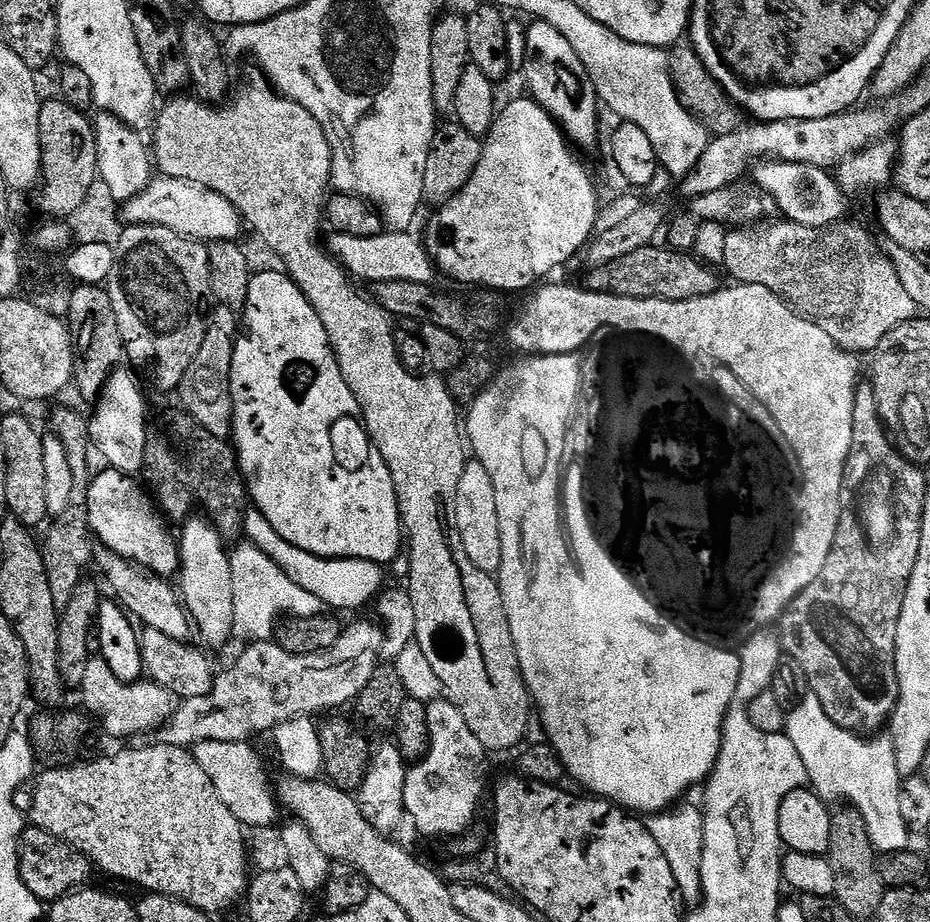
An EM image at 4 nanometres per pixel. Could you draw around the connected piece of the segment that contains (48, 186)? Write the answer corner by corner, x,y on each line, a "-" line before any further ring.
45,99
40,105
38,130
42,146
40,163
40,208
45,217
68,218
82,206
90,186
98,178
98,150
96,129
85,113
78,111
64,100

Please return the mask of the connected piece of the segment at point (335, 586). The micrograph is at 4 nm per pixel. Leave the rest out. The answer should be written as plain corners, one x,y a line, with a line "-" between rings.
255,510
245,511
243,535
257,548
262,550
286,573
291,580
298,582
306,594
314,594
329,609
331,608
360,608
363,604
371,605
380,596
385,587
384,572
381,565
369,560
328,560
325,556
315,556
282,538
270,522

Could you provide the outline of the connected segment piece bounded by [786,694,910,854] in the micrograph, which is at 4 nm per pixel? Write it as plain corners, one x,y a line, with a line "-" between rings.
811,694
805,695
788,712
786,735
790,738
790,742
794,742
794,748
798,750
806,766
811,791
825,802
844,800
840,802
855,808
866,822
870,842
876,847
877,853
902,852
909,847
910,833
906,826
906,818
902,818
902,802
900,801
902,777
898,770
898,762
894,758
894,746
887,735
865,738
863,735
846,731
829,718
826,710
822,710
822,702
818,702
818,698

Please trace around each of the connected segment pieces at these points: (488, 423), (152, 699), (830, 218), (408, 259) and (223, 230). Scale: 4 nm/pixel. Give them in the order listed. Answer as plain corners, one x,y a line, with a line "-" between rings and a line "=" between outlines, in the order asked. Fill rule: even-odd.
739,282
733,283
733,288
728,286
721,287
719,292
710,294
706,298
694,298
693,300
687,300
686,302
674,302
673,300
643,300
642,298
618,298
617,296
611,296
610,294
594,294
588,291
583,286
577,286
575,288
572,284
548,284
545,283
545,288
537,287
535,291
531,293
532,297
521,306
516,312
516,317
512,320
512,325
508,328
508,340
517,348
520,352
529,352
530,355
525,360
516,360
509,368
504,368
495,373
492,379
481,388
479,394
475,400
471,401
467,405
468,408
468,424
466,420
466,440
470,445
471,455
478,462
482,462
482,466
486,466
486,474
490,474
490,478
494,482
494,496
498,502
498,526
500,527
500,533
502,534
502,566
498,573
498,587
500,589
500,600
504,603
504,615
508,621
508,636
514,642
516,647
516,657
520,663
520,672
524,676
524,681
528,687
528,695
534,705
535,711
540,711
538,716
539,723
544,725
546,734
548,735
548,743
551,744
555,752
560,756
560,761
564,764
564,771
573,776
581,783
584,790
587,790
593,797
603,798
625,810
631,810
636,814
651,814
661,813
665,810
671,809
673,805
680,799
679,796
683,792
691,790
695,784
703,785
711,776
712,771
716,769
716,764
720,761
720,743
724,741
724,719
728,716
728,708
731,706
731,702
735,697
738,690
738,684
740,680
740,661
739,659
732,658
731,654
724,648
739,649
741,645
744,645
747,640
762,631
760,624
772,624
775,625
777,621
781,619
784,612
792,603
794,598
798,598
806,590
806,586
810,586
810,582
814,582
814,578
818,578
818,574
822,574
822,566
826,566
826,560
830,558
830,550
834,546
834,540
838,534
838,526
840,525
840,518
842,515
842,509
840,509
840,495
845,495
845,488
843,484
843,468
846,466
847,456
850,454
850,446
852,444
852,435
854,434
854,406
856,389
861,383
860,379
860,364
853,353
847,352
842,346
838,346
838,342
834,342
834,338
830,338
830,334
826,334
826,330
822,330
822,326
818,326
814,322
810,322
804,316
801,316
799,312
790,310
788,305
780,302
774,302
773,294
770,290
766,290
766,286
758,286
757,284
741,284
-
603,328
610,328
607,332
604,332
597,336
596,341
592,344
592,349
584,356
584,385
580,388
580,360
576,356
568,356
571,352
576,352
579,348
584,348
592,340
592,335
595,332
600,332
-
701,360
710,360
709,362
715,362
722,367
728,367
741,379
741,382
748,387
748,390
752,392
754,398
750,400
746,396
746,392
738,390
738,386
732,382
732,380
720,380
722,384
722,390
714,390
714,371
711,368
704,368
702,372
698,370
698,364
-
581,396
584,399
584,420
588,425
585,426
584,432
588,435
588,449
585,450
584,456
588,459
588,466
583,470
570,470
566,474
566,486
564,486
564,480
562,478
562,470
560,463
564,460
564,435
568,432
568,419
571,418
572,412
576,406
576,399
-
727,404
736,406
736,410
740,408
742,412
729,412
726,410
-
764,407
770,410
770,414
764,412
-
720,410
726,410
726,419
720,418
-
750,414
756,414
758,416
757,422
746,422
746,416
-
778,422
778,426
781,427
782,433
785,434
786,440
792,447
794,454
797,455
798,462
800,463
801,470
803,472
803,480
800,487
799,496
795,504
795,520
792,527
792,536
788,540
782,540
782,526
778,526
778,532
774,530
772,526
772,492
776,494
778,487
774,487
772,484
772,462
762,462
762,460
770,460
772,456
764,456
764,448
768,448
768,454
770,454
770,446
764,444
764,434
770,436
774,434
774,423
=
103,658
89,659
86,676
80,683
84,700
100,715
104,728
112,736
132,736
135,732
155,729
172,719
174,697
160,684
144,678
135,684
127,684
114,678
114,670
106,666
=
765,160
757,163
756,184
761,193
772,197
775,207
784,211
783,215
794,224
804,228
827,228
845,219
849,197
840,188
837,177
827,168
810,166
802,162
782,162
=
382,231
374,238
350,238
350,234
341,232
329,235
326,247
328,253
344,267
349,277
357,281
368,280
369,285
378,282
418,282
419,284
432,284
438,269
432,263
432,256
427,247
420,244
408,232
=
160,176
153,178
134,198
123,201
122,216
129,225
153,224
174,230
174,234
187,236
190,240
211,242
214,240
239,241
242,217
240,211
222,194
194,182

